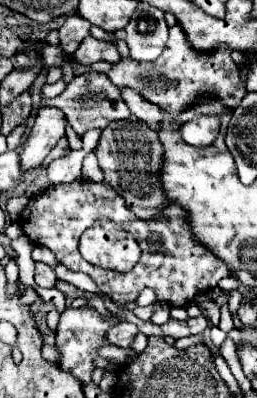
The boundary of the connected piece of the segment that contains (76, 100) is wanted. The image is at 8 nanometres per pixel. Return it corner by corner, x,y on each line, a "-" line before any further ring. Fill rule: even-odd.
90,72
90,74
76,76
72,80
72,84
68,84
66,90
60,96
56,96
52,100
42,100
40,106
56,106
56,108
60,108
64,112
68,124
76,130
78,136
82,136
90,128
104,130
110,122
128,120
132,116
128,106
124,104
122,96
120,96
120,92
110,84
110,80
106,80
106,76
102,76
102,72

